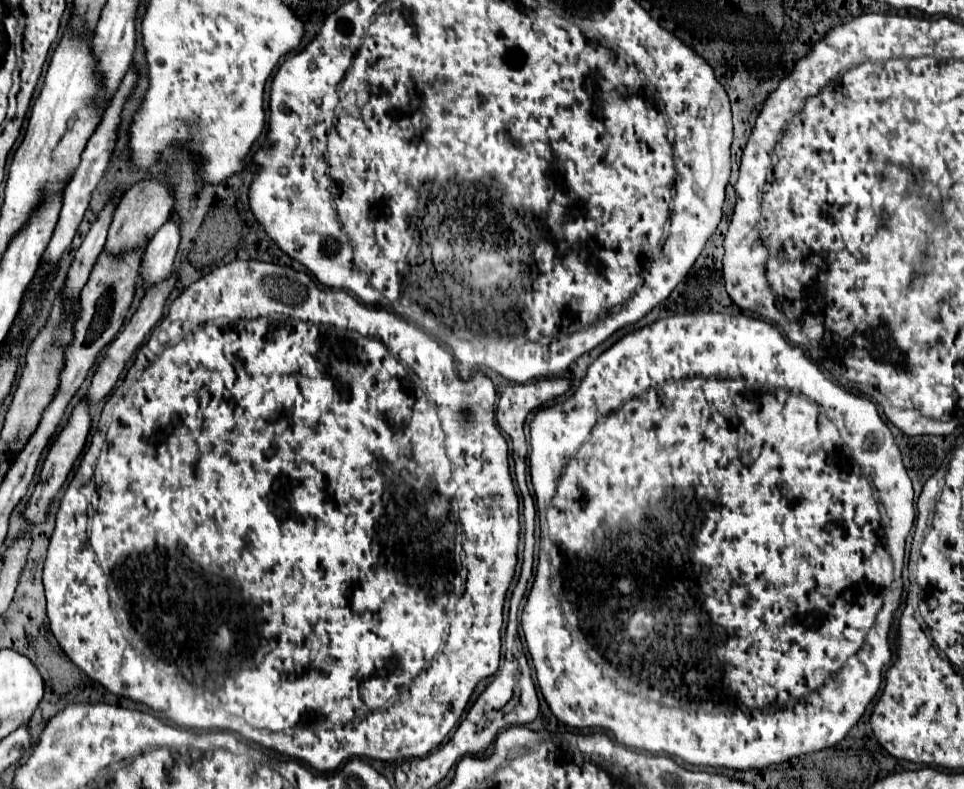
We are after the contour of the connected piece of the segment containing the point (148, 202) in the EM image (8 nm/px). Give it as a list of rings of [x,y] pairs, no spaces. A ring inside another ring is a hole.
[[[158,181],[136,183],[122,197],[122,201],[120,201],[120,205],[118,205],[118,209],[114,213],[114,219],[112,219],[110,229],[108,229],[108,239],[106,239],[104,251],[108,251],[110,255],[118,257],[122,253],[128,253],[128,251],[144,247],[156,235],[156,231],[168,221],[170,211],[172,211],[172,203],[174,203],[172,193],[170,193],[170,189],[164,183],[158,183]]]

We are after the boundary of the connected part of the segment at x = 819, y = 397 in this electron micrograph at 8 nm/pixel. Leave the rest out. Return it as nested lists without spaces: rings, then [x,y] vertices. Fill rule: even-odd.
[[[714,312],[672,315],[648,327],[642,327],[634,333],[628,333],[588,367],[582,385],[572,397],[536,413],[536,417],[530,423],[530,477],[536,491],[538,509],[544,511],[550,505],[550,509],[546,511],[548,537],[550,543],[558,549],[560,563],[558,563],[558,573],[552,573],[554,577],[554,593],[552,593],[550,557],[548,553],[540,553],[536,579],[532,583],[522,613],[522,629],[530,657],[534,661],[540,691],[558,721],[576,729],[600,727],[604,731],[610,731],[616,737],[616,741],[626,747],[642,749],[648,753],[666,753],[690,765],[728,767],[740,771],[762,769],[766,765],[782,763],[790,757],[832,747],[838,741],[842,741],[848,735],[848,731],[858,723],[868,703],[878,693],[882,683],[882,669],[890,663],[892,657],[889,643],[892,629],[890,627],[894,624],[894,611],[901,604],[899,600],[903,595],[901,579],[906,538],[914,522],[912,481],[902,465],[900,449],[896,447],[888,425],[880,419],[876,405],[870,399],[850,393],[842,386],[828,381],[822,375],[822,371],[806,357],[802,347],[788,343],[770,323],[750,319],[744,315],[724,317]],[[874,501],[880,501],[884,515],[878,513],[878,505],[874,505]],[[602,587],[606,589],[606,609],[610,615],[604,613]],[[606,617],[618,617],[620,625],[624,625],[624,633],[616,635],[618,619],[606,621]],[[728,631],[738,637],[736,647],[728,645],[730,637],[724,637],[728,635]],[[716,635],[720,643],[714,645]],[[620,637],[624,641],[626,639],[632,639],[632,643],[636,641],[636,651],[634,645],[622,643],[624,647],[622,667],[620,667]],[[714,647],[716,647],[716,659],[722,667],[714,667]],[[584,653],[594,663],[588,661]],[[614,679],[622,689],[630,693],[614,685]]]

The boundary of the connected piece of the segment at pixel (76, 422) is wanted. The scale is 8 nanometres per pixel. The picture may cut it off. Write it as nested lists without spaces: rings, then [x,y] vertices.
[[[82,401],[82,403],[74,409],[74,413],[72,413],[68,425],[62,429],[62,433],[58,435],[58,439],[56,439],[56,441],[50,445],[50,449],[48,449],[48,455],[46,455],[46,461],[44,461],[44,469],[42,469],[42,475],[40,475],[40,483],[36,485],[34,495],[32,495],[32,501],[30,501],[28,509],[24,511],[26,519],[30,519],[32,523],[42,523],[42,521],[44,521],[52,499],[56,497],[56,493],[58,493],[60,487],[64,485],[64,481],[66,481],[66,477],[68,477],[68,473],[70,473],[70,469],[72,469],[76,457],[78,457],[80,451],[84,449],[88,431],[90,431],[90,413],[88,413],[88,409],[86,409],[86,403]]]

